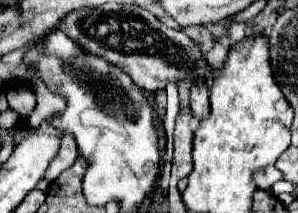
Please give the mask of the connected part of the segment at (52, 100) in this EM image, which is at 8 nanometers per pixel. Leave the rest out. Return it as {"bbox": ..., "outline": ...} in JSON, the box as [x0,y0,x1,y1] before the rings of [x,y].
{"bbox":[27,81,65,127],"outline":[[[29,81],[35,97],[37,97],[37,109],[33,109],[33,115],[27,117],[29,127],[37,127],[43,119],[51,117],[53,113],[61,113],[65,109],[65,101],[61,95],[51,93],[47,87],[43,87],[43,81]]]}

